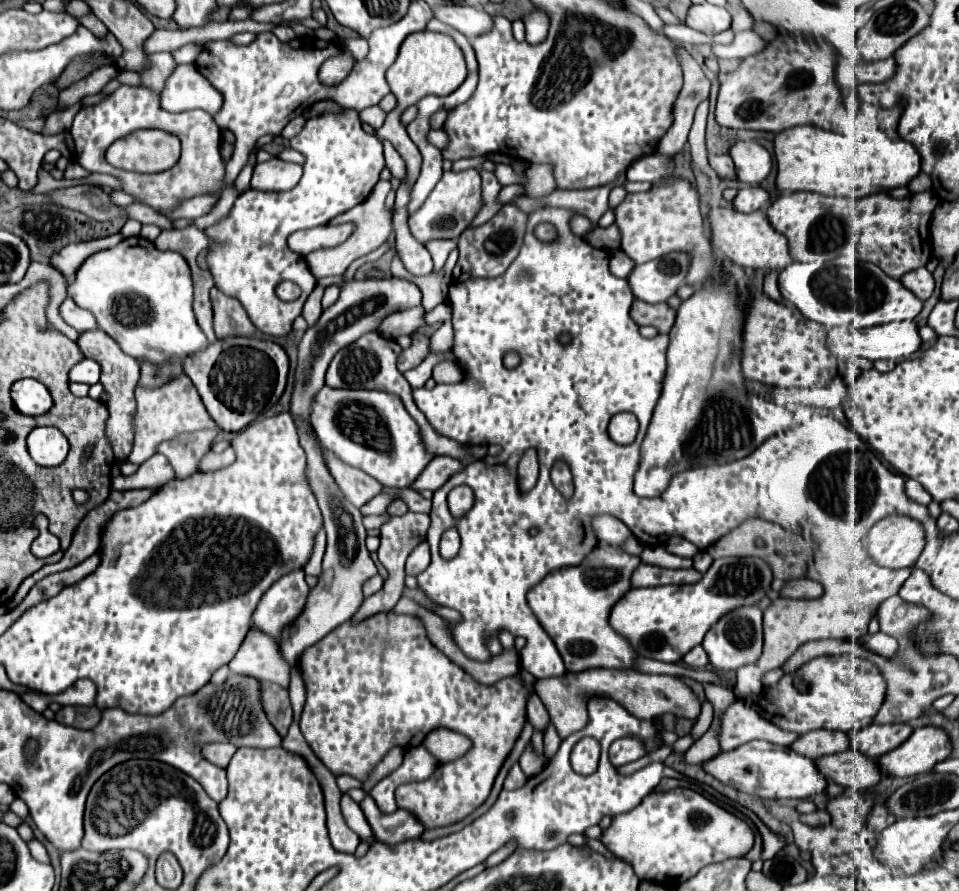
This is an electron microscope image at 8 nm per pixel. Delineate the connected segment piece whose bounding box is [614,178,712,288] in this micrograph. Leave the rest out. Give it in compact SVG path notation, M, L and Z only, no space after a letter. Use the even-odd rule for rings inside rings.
M664 180L662 184L656 184L650 192L628 194L624 202L614 208L614 214L616 224L622 232L622 250L636 264L660 258L672 250L686 250L692 256L688 284L698 288L700 280L708 276L708 268L712 268L712 246L704 232L704 220L698 208L698 192L692 190L686 180Z

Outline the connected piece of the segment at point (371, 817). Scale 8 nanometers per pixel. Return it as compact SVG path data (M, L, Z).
M370 794L360 802L360 808L378 842L398 844L408 838L418 838L424 832L424 824L410 810L396 810L394 814L382 814Z

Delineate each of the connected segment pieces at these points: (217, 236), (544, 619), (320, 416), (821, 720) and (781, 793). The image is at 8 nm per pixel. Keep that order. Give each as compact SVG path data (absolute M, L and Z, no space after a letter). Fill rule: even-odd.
M352 110L310 118L302 132L290 140L290 148L306 158L304 176L292 190L256 192L248 188L222 220L204 230L212 240L206 262L216 288L240 300L254 326L266 336L286 336L316 286L306 260L286 246L286 238L296 230L324 226L334 216L364 202L384 168L382 142L362 130L358 114ZM284 280L296 282L302 288L298 300L284 302L276 296L276 286Z
M602 542L592 550L584 564L550 572L544 584L538 584L532 588L532 592L528 592L528 604L532 612L536 612L536 618L540 624L544 624L548 636L552 636L570 672L582 672L590 668L636 670L636 650L622 634L610 626L608 616L614 604L632 588L632 572L638 566L638 556L616 552Z
M324 386L314 396L312 402L312 428L318 434L320 442L332 450L340 460L348 462L350 466L356 466L376 478L382 486L392 488L406 488L410 486L420 472L426 468L426 464L432 460L428 452L424 450L424 444L420 440L420 428L412 420L412 416L406 412L402 400L398 396L392 396L388 392L380 390L350 390L350 388L330 388Z
M818 656L806 664L806 684L808 690L800 692L794 684L794 674L786 674L776 684L776 694L772 700L758 694L752 700L752 706L770 722L780 728L790 728L794 732L810 730L842 730L854 732L872 724L872 716L880 710L884 702L886 684L878 668L856 656Z
M752 740L736 750L720 752L716 758L704 764L704 770L718 778L722 784L766 800L802 800L822 794L830 784L812 758L806 758L792 748L784 748L766 740Z

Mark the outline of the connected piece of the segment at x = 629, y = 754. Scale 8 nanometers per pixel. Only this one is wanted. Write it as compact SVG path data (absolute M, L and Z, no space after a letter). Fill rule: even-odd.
M628 738L628 742L618 742L618 752L614 752L614 756L612 756L612 764L618 768L618 766L634 762L642 756L644 756L642 742L638 738Z

